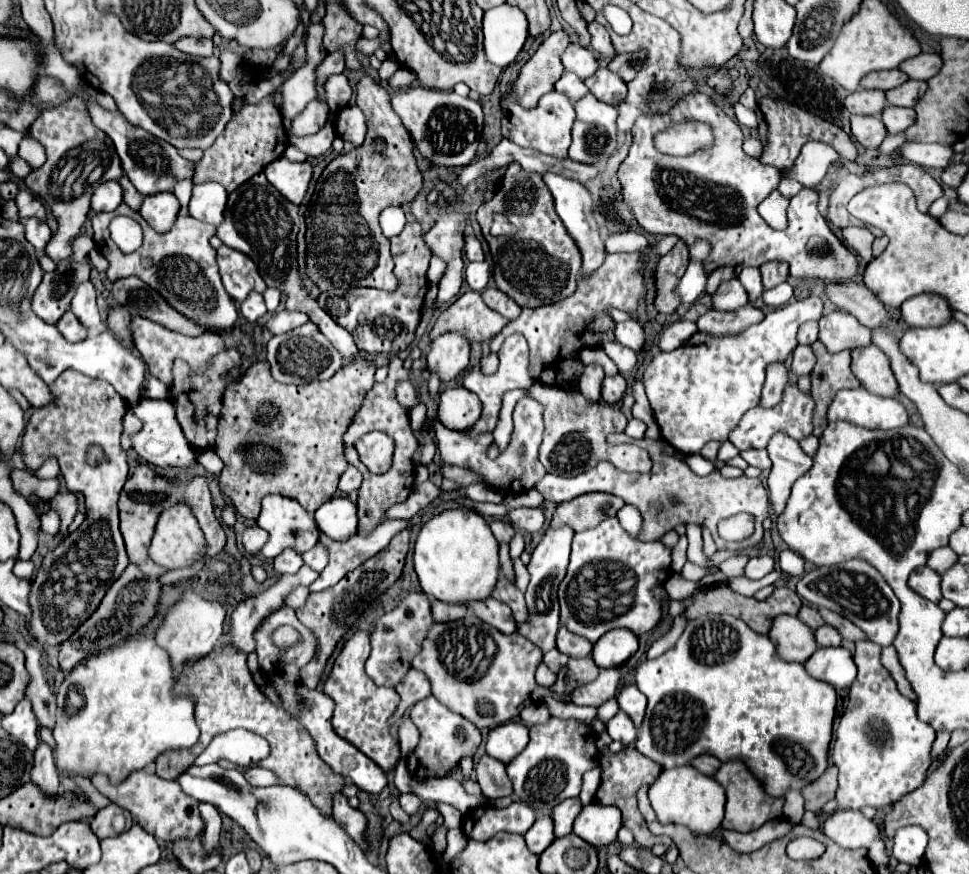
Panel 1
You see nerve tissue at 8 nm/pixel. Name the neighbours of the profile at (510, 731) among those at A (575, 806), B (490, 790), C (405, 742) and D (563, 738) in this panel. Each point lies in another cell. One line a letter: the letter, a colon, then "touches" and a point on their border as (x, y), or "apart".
A: apart
B: touches (497, 759)
C: apart
D: touches (523, 748)

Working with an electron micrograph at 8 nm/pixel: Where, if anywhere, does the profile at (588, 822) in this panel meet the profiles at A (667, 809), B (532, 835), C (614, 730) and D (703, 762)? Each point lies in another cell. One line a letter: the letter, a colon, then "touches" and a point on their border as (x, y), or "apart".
A: apart
B: apart
C: apart
D: apart

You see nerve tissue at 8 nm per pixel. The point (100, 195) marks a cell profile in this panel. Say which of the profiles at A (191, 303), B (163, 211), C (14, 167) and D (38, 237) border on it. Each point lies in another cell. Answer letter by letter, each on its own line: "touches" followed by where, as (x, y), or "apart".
A: touches (107, 211)
B: apart
C: apart
D: apart

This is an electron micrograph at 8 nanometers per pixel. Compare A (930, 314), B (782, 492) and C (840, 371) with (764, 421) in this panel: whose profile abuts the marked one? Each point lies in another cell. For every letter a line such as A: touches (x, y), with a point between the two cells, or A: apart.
A: apart
B: touches (782, 432)
C: touches (813, 412)

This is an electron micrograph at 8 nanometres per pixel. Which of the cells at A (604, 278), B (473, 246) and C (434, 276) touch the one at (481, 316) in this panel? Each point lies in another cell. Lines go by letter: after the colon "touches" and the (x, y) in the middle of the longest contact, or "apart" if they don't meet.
A: touches (501, 330)
B: apart
C: apart

